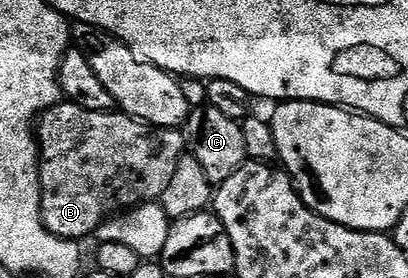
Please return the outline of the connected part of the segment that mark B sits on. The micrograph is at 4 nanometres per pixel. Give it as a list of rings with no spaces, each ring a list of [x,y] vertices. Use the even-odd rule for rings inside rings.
[[[71,103],[53,105],[38,118],[38,144],[40,146],[40,214],[44,226],[56,237],[65,237],[68,241],[80,241],[84,237],[91,238],[99,229],[102,222],[109,217],[127,211],[135,206],[155,202],[166,191],[166,183],[170,183],[170,175],[174,167],[178,167],[180,158],[186,153],[186,138],[180,129],[160,129],[156,125],[146,125],[127,115],[117,116],[117,121],[112,119],[96,119],[93,125],[84,126],[76,121],[76,117],[83,118],[85,111],[82,107]],[[88,137],[104,153],[117,153],[124,157],[124,162],[113,173],[88,173],[83,177],[80,173],[68,169],[68,157],[72,157],[84,144]]]

